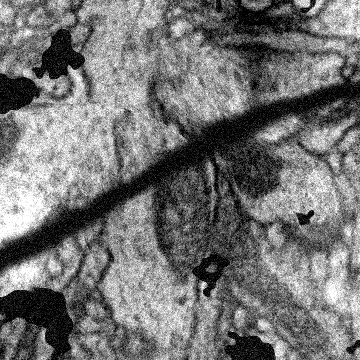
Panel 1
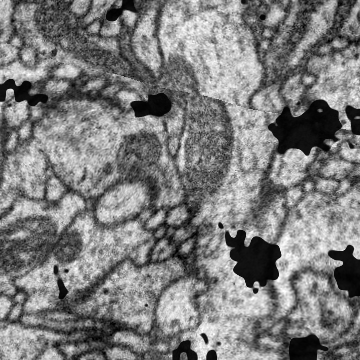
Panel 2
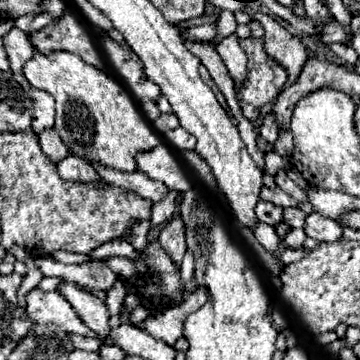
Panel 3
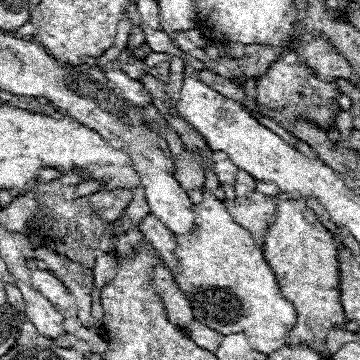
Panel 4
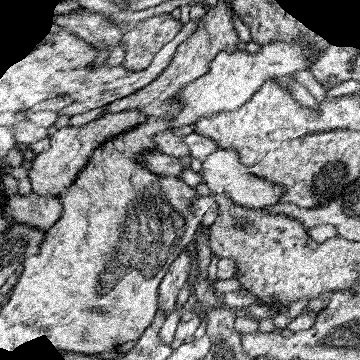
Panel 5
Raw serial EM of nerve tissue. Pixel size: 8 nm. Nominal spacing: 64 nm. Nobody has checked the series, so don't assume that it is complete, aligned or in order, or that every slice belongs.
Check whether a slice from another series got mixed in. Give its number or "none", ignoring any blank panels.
none

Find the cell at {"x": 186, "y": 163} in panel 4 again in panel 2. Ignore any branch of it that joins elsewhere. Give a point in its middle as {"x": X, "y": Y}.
{"x": 93, "y": 144}

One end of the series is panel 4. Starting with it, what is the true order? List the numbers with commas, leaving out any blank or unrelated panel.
4, 3, 5, 2, 1

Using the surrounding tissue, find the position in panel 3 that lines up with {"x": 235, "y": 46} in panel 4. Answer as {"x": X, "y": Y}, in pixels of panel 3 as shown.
{"x": 288, "y": 139}

